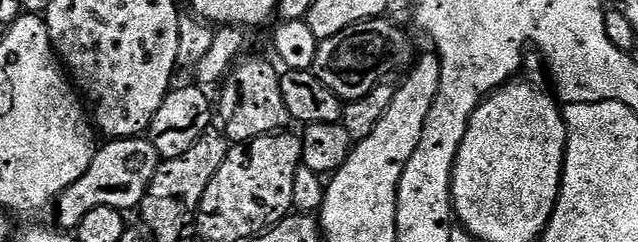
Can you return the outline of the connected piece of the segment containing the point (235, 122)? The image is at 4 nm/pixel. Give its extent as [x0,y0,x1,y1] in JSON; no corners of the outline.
[220,58,292,144]

